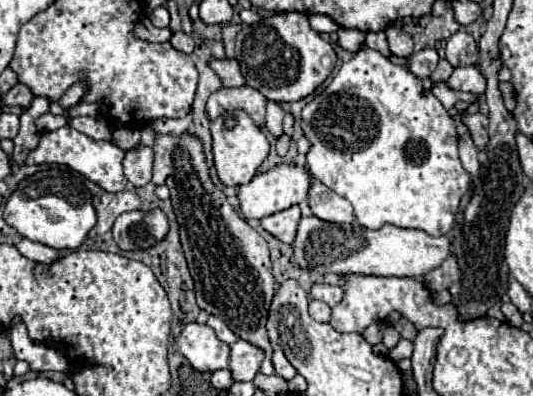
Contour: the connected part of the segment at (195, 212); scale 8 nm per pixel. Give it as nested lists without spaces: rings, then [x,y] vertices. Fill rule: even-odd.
[[[158,134],[156,142],[152,146],[154,150],[154,176],[152,182],[154,184],[166,184],[170,188],[172,194],[172,208],[176,212],[178,224],[180,224],[180,242],[186,254],[186,262],[190,268],[190,274],[194,278],[194,286],[196,286],[196,302],[202,310],[206,310],[208,314],[214,314],[218,318],[222,318],[226,322],[226,326],[230,326],[230,330],[242,338],[248,340],[250,344],[258,346],[260,350],[264,350],[266,358],[260,366],[262,374],[274,374],[274,366],[272,366],[272,346],[270,346],[270,338],[266,332],[266,318],[268,318],[268,310],[270,310],[270,302],[274,298],[276,292],[276,280],[274,274],[270,270],[270,250],[266,246],[266,240],[248,226],[248,222],[244,218],[240,218],[240,214],[226,202],[226,194],[220,192],[208,174],[208,164],[206,164],[206,156],[204,156],[204,144],[196,134],[180,134],[180,136],[172,136],[172,134]]]

